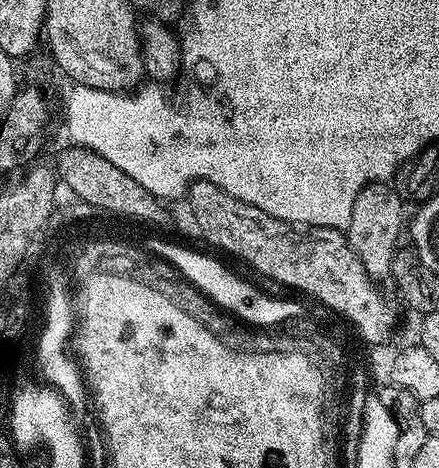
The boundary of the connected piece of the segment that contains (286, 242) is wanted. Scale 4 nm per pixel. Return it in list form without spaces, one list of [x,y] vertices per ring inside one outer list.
[[[211,181],[193,183],[189,186],[187,200],[189,211],[201,230],[201,235],[213,247],[242,259],[249,267],[254,267],[261,275],[282,283],[285,287],[294,287],[313,299],[318,299],[325,307],[330,307],[337,315],[342,315],[349,323],[357,326],[356,334],[369,343],[381,343],[393,329],[393,311],[389,303],[377,292],[378,284],[363,269],[363,261],[351,249],[348,234],[336,227],[302,227],[300,223],[285,223],[282,219],[263,213],[263,209],[255,209],[255,205],[247,205],[231,193],[223,193],[219,185],[211,185]]]

